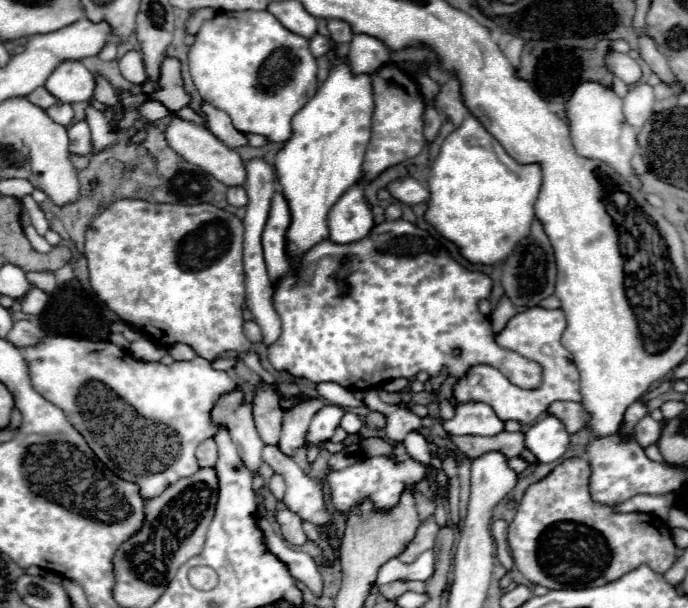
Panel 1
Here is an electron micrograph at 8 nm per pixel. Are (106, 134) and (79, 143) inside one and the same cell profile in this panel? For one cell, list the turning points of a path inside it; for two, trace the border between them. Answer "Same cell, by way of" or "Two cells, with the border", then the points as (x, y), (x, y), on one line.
Two cells, with the border (83, 117), (86, 119), (86, 122), (90, 127), (90, 138), (92, 145), (92, 151), (90, 152), (90, 155)

